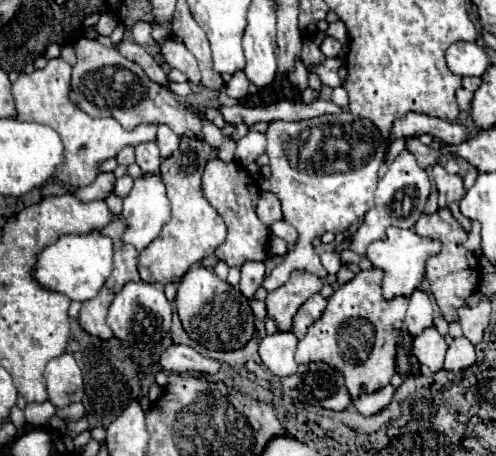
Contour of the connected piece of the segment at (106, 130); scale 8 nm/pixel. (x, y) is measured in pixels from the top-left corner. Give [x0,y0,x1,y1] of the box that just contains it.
[12,58,158,188]

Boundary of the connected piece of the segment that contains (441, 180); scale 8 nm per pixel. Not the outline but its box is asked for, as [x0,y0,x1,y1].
[434,164,470,232]

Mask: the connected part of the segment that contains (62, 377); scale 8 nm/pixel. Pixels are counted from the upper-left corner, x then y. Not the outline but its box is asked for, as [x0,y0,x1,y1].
[44,354,84,406]

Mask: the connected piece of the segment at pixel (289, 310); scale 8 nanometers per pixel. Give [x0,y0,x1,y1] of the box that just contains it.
[268,270,318,330]

